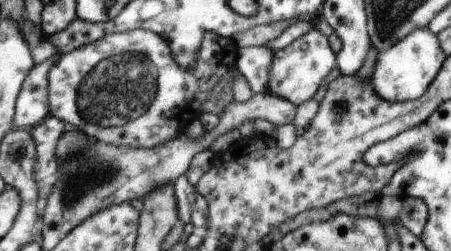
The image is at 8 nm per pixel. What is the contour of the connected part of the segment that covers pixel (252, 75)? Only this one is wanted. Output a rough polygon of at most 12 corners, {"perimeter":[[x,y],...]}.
{"perimeter":[[240,48],[235,59],[253,94],[267,89],[274,50]]}

